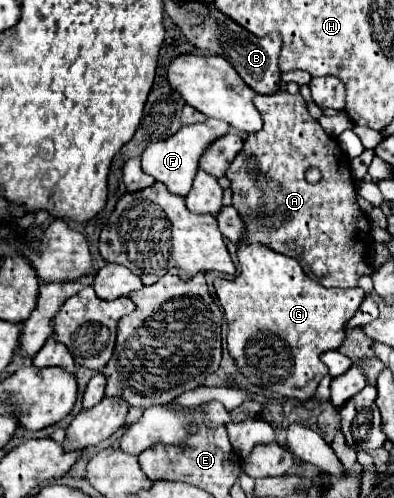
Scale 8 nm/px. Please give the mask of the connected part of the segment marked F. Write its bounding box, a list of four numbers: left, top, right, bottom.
[140,118,230,196]

